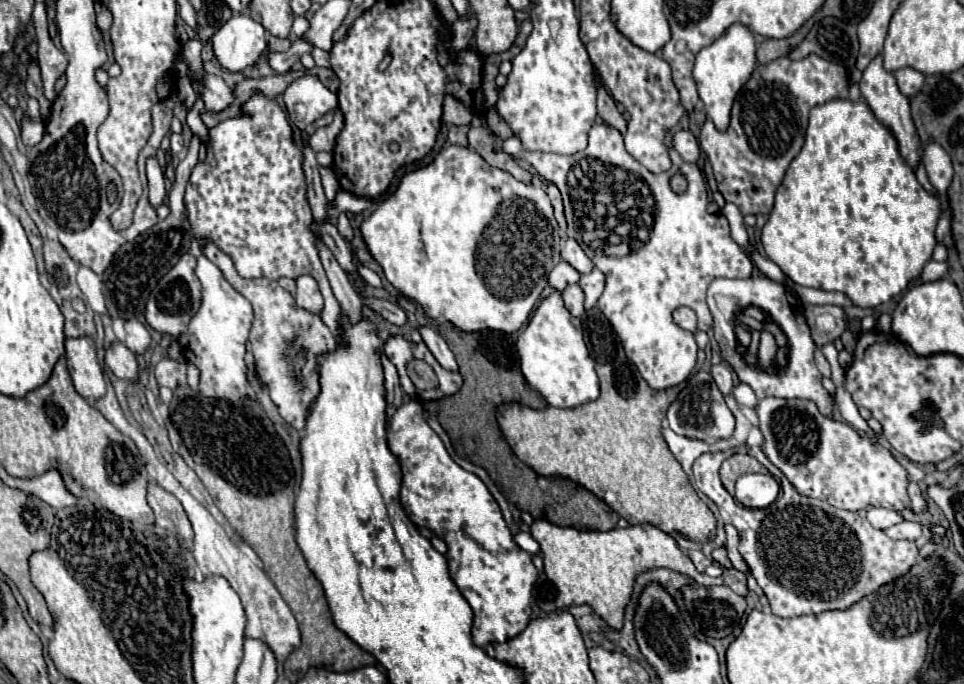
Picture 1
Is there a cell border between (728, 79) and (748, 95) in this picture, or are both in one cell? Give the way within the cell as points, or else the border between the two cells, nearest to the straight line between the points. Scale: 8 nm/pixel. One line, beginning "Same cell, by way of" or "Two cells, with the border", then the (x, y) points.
Two cells, with the border (727, 129), (730, 124), (730, 113), (734, 99), (743, 87), (743, 84), (747, 83), (747, 80), (749, 80), (758, 64)

